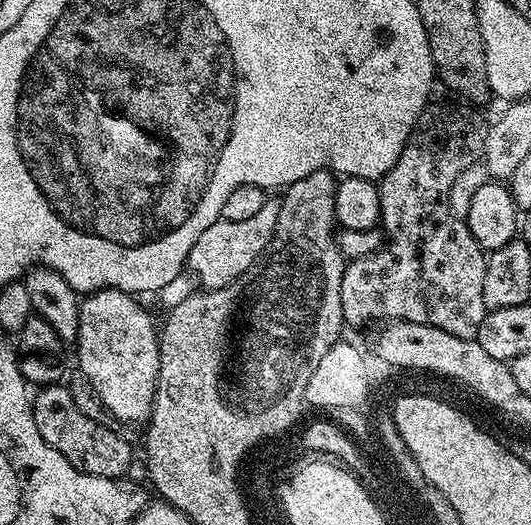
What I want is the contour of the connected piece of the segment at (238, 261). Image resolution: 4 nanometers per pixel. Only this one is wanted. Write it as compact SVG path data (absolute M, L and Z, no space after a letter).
M270 198L250 220L226 221L219 218L202 232L188 254L186 263L199 285L205 289L216 289L247 273L271 245L279 211L279 201Z

